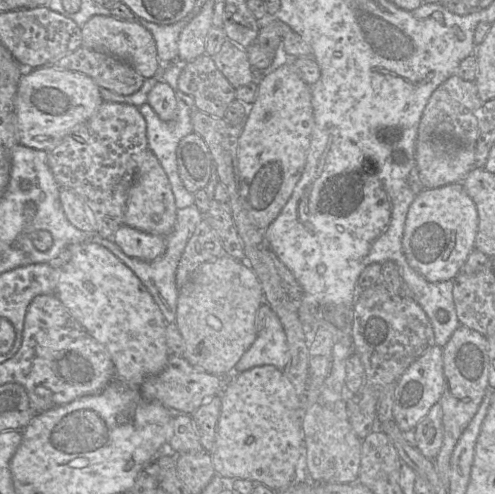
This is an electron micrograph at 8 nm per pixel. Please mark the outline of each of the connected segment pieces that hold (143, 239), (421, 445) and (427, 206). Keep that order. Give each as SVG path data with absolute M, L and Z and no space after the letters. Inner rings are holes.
M123 225L116 232L114 240L127 256L142 261L153 261L164 254L165 238Z
M440 403L434 404L428 414L417 424L414 429L416 448L429 460L434 460L443 443L443 411Z
M462 183L422 190L406 216L402 247L407 262L429 282L453 280L475 249L478 223L477 208Z

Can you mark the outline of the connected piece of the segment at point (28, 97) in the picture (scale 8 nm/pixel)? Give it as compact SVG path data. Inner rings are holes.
M54 66L35 68L21 77L17 91L20 144L50 152L77 126L86 122L103 103L100 87L84 73Z

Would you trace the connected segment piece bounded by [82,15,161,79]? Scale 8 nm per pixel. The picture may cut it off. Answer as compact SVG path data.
M95 15L82 27L82 46L99 50L130 64L144 79L159 74L161 63L157 56L156 42L138 21L121 20L114 16Z

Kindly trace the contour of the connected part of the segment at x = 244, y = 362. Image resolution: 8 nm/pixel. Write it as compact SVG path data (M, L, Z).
M275 312L267 315L266 327L256 337L234 368L241 373L258 366L272 365L283 370L288 362L288 344L284 328Z

